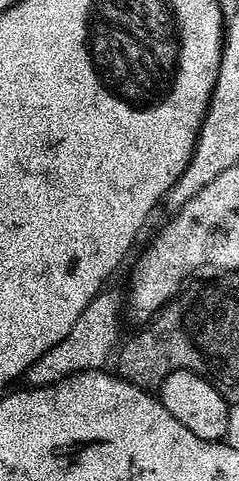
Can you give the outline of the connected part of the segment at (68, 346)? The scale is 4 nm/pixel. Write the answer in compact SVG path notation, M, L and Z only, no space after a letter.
M110 288L102 289L100 294L96 294L87 308L75 320L75 325L55 348L43 352L34 366L27 371L27 380L29 386L46 386L52 382L63 380L69 374L78 374L84 370L95 370L104 367L105 361L110 361L115 347L118 345L121 334L121 322L117 319L117 313L122 313L123 298L116 294Z

